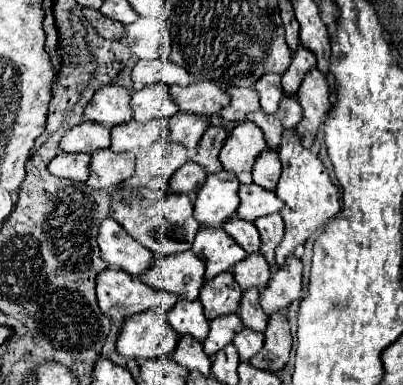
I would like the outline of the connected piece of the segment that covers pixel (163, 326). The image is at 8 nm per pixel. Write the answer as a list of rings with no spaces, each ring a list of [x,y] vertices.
[[[157,309],[133,315],[125,321],[117,339],[117,353],[129,359],[155,359],[169,357],[177,347],[177,333],[167,321],[167,315]]]

